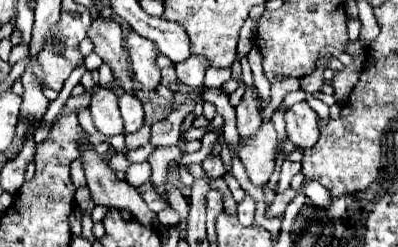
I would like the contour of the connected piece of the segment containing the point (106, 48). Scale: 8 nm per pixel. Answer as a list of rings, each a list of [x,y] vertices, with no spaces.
[[[95,19],[89,29],[89,37],[95,43],[95,53],[107,63],[115,75],[115,79],[121,83],[125,93],[135,95],[133,87],[133,75],[129,69],[129,55],[125,51],[125,39],[121,25],[115,19]]]

